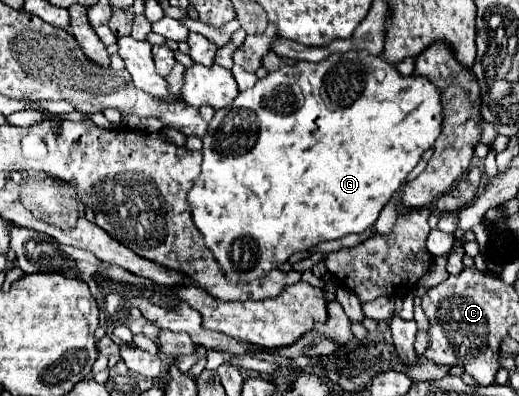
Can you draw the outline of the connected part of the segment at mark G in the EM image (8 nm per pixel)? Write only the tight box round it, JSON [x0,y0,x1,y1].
[188,51,442,281]

